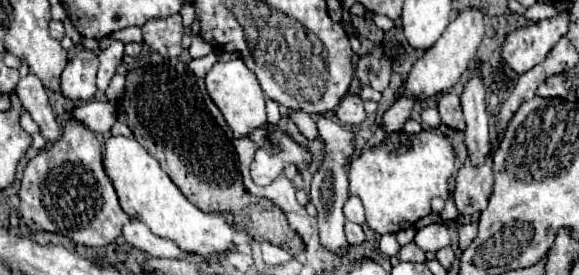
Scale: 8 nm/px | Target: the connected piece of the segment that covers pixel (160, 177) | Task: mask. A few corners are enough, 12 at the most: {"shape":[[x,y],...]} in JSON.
{"shape":[[110,137],[102,165],[120,207],[154,235],[232,251],[224,213],[202,213],[148,151]]}

